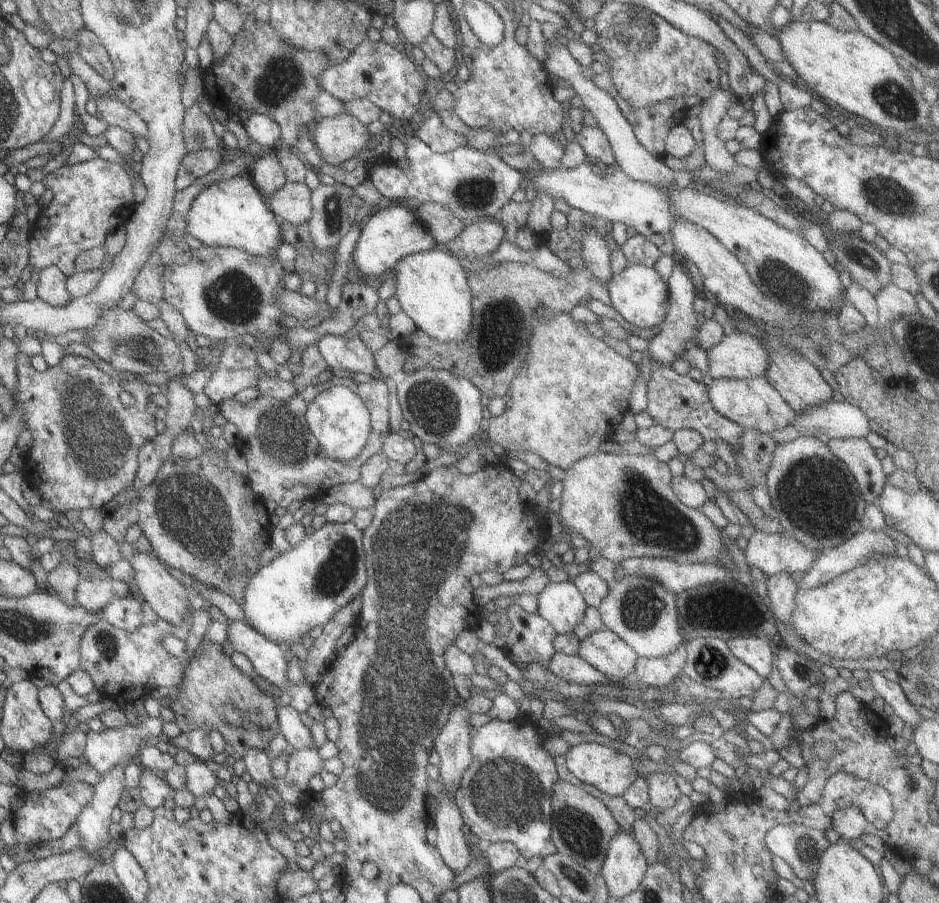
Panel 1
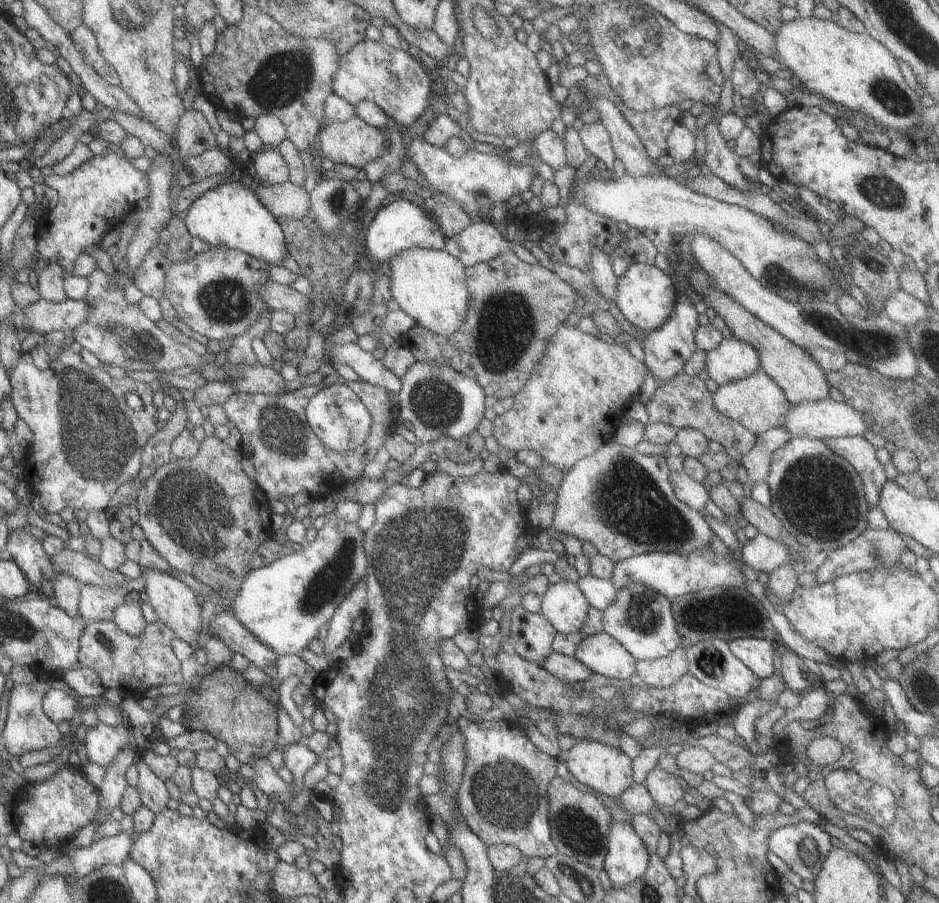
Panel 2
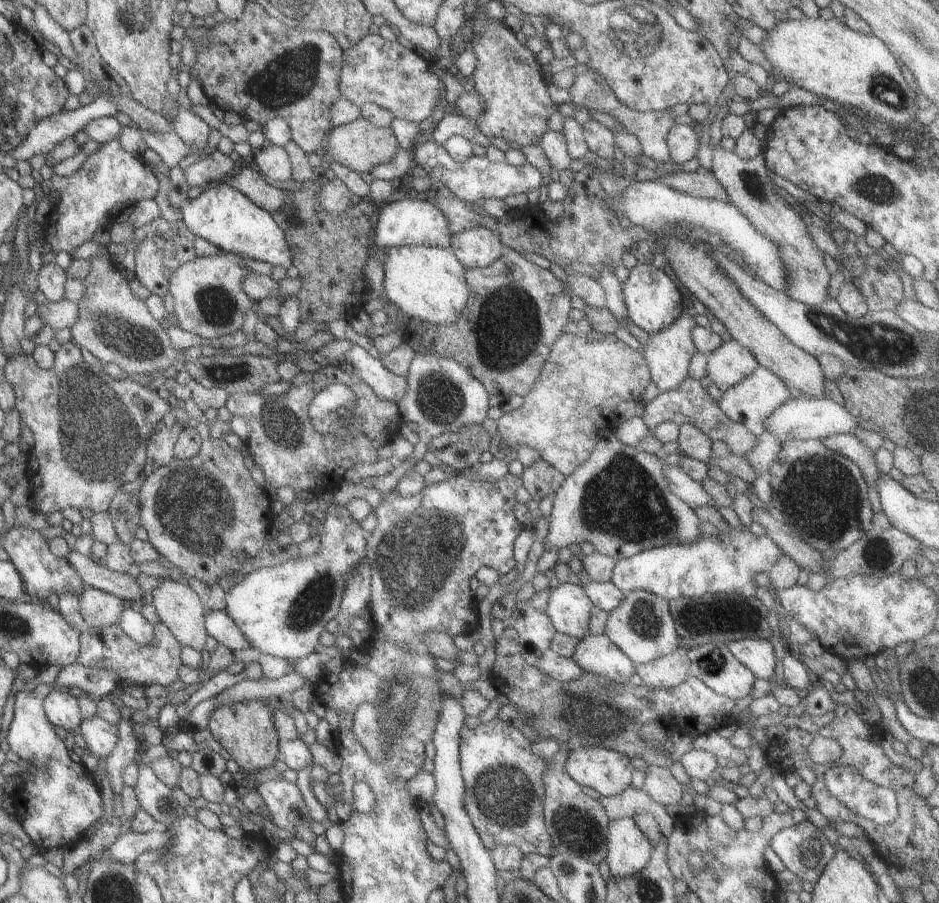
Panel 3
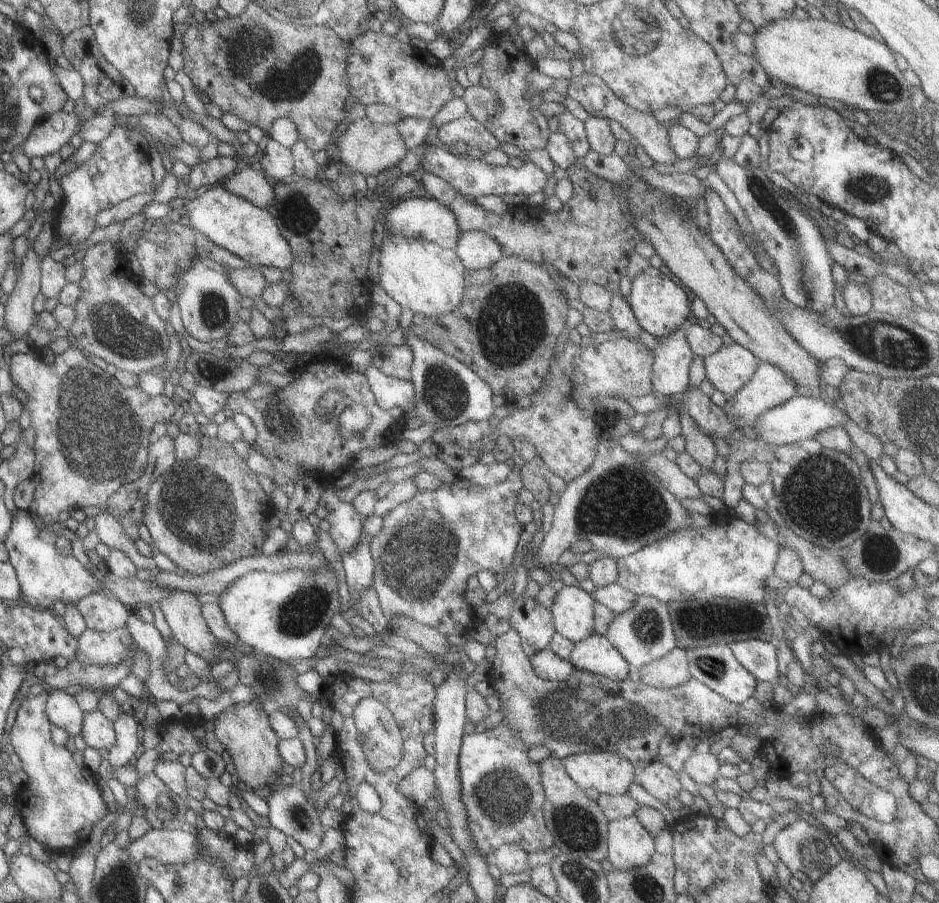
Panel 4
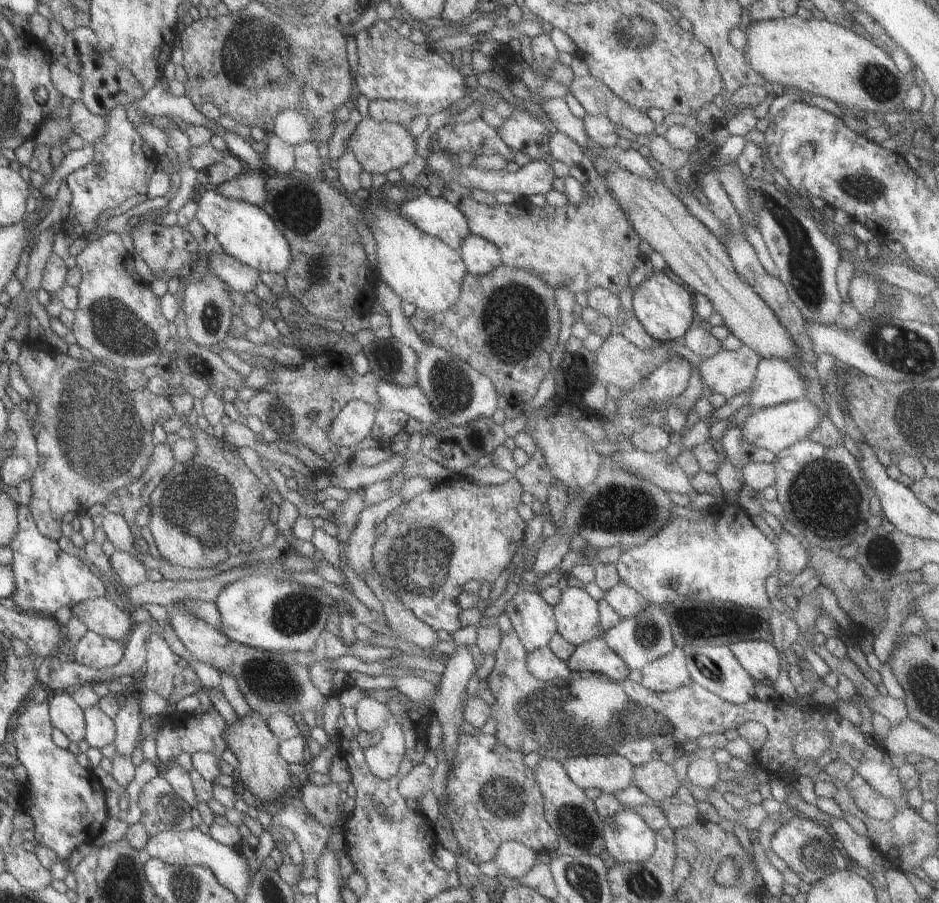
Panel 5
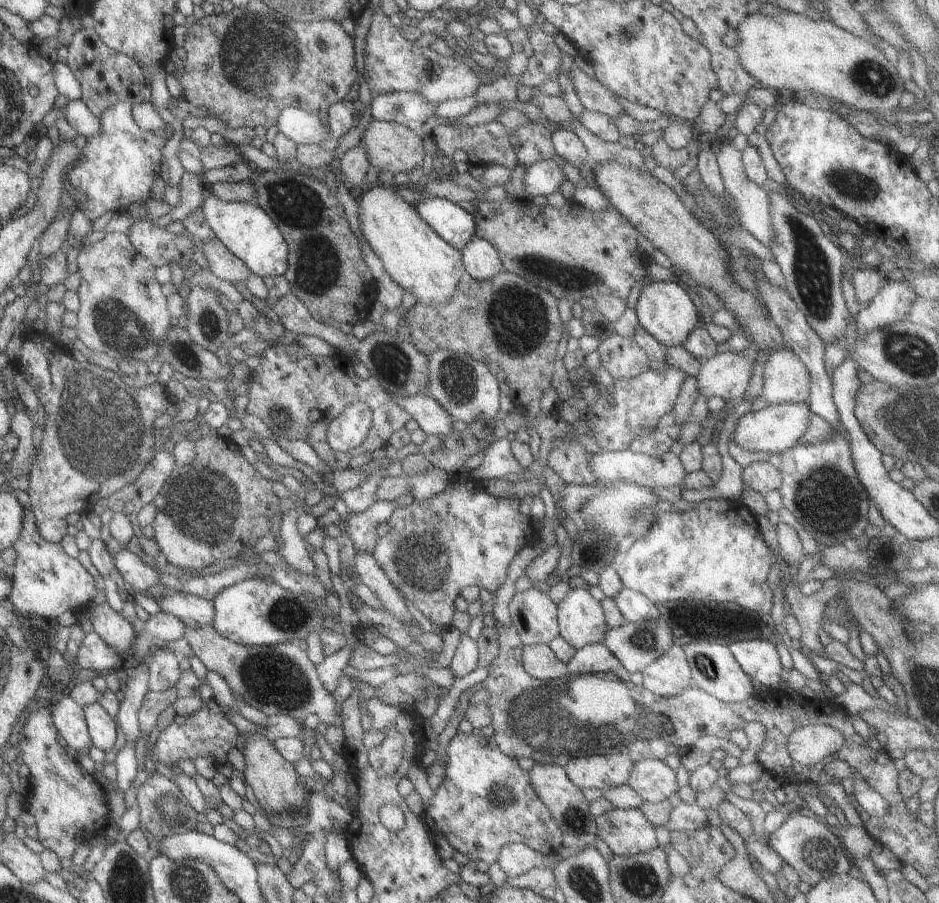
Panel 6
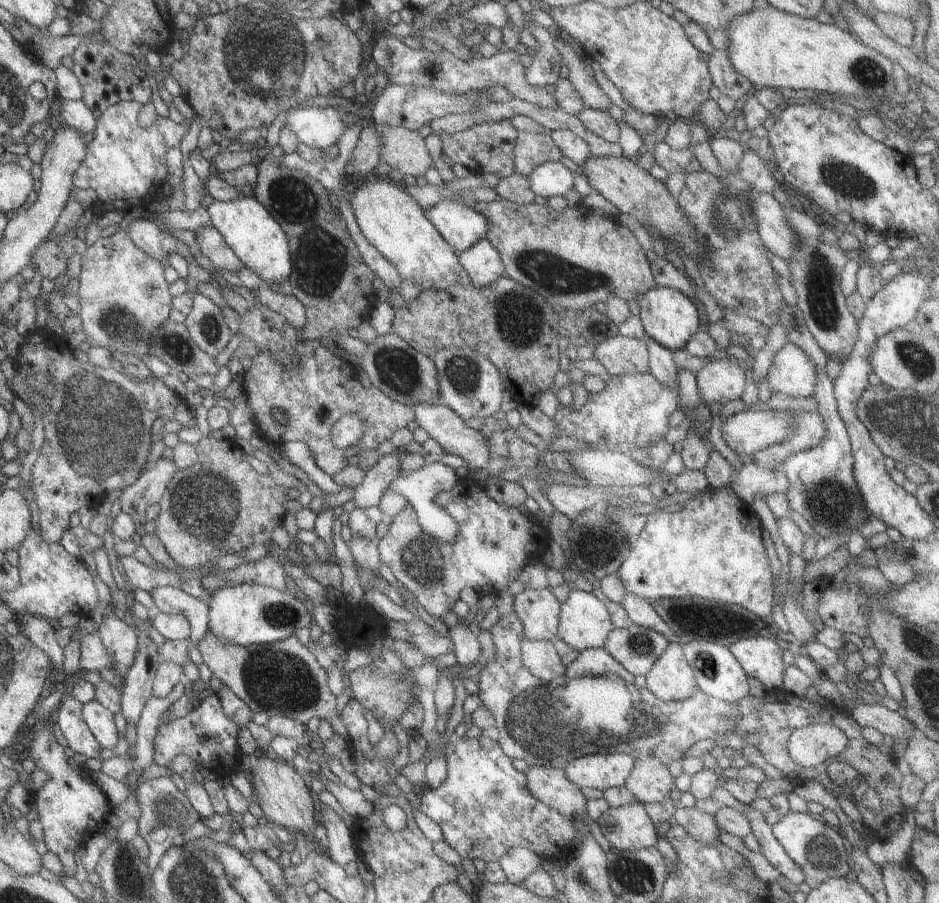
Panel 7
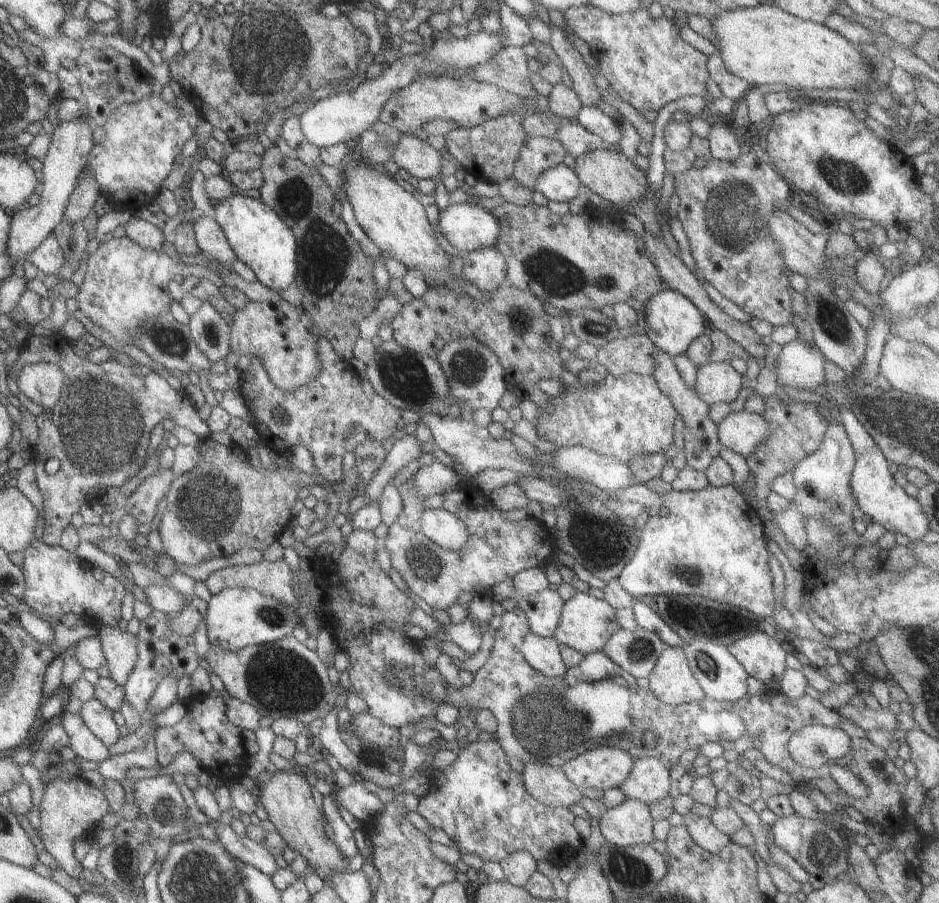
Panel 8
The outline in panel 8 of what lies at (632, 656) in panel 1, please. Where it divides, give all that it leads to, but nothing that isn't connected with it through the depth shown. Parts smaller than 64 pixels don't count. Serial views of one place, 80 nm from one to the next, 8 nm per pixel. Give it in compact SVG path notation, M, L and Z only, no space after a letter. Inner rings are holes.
M601 651L585 655L578 665L566 669L563 682L569 686L579 681L600 681L610 676L622 676L627 681L628 687L636 686L635 679L620 666L611 662Z

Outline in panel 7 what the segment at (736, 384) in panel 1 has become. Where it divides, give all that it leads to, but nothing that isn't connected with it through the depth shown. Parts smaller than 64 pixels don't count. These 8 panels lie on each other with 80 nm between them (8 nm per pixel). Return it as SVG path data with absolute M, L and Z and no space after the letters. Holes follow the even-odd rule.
M789 342L773 355L766 374L771 394L793 398L810 396L816 381L815 365L799 347Z

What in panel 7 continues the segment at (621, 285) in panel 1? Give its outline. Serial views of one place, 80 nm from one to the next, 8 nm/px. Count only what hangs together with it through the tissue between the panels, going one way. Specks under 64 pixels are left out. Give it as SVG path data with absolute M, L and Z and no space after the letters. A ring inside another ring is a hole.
M655 286L652 289L646 290L637 299L639 319L645 336L654 340L663 348L670 351L683 349L689 338L699 331L699 320L697 319L695 305L678 290Z

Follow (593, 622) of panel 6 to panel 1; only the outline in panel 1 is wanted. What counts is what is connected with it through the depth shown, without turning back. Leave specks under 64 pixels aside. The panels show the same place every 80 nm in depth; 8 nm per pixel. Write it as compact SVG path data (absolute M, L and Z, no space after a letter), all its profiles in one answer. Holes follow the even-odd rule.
M569 580L549 582L537 595L536 613L551 625L556 634L571 633L586 607L581 593Z

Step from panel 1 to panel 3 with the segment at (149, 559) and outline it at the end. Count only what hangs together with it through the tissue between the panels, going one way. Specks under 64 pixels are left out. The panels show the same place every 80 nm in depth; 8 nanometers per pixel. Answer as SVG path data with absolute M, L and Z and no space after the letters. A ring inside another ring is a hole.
M165 580L150 591L148 599L152 602L161 621L181 646L191 646L202 655L207 652L210 639L204 629L204 608L198 597L199 591L194 586L188 586L177 581Z

